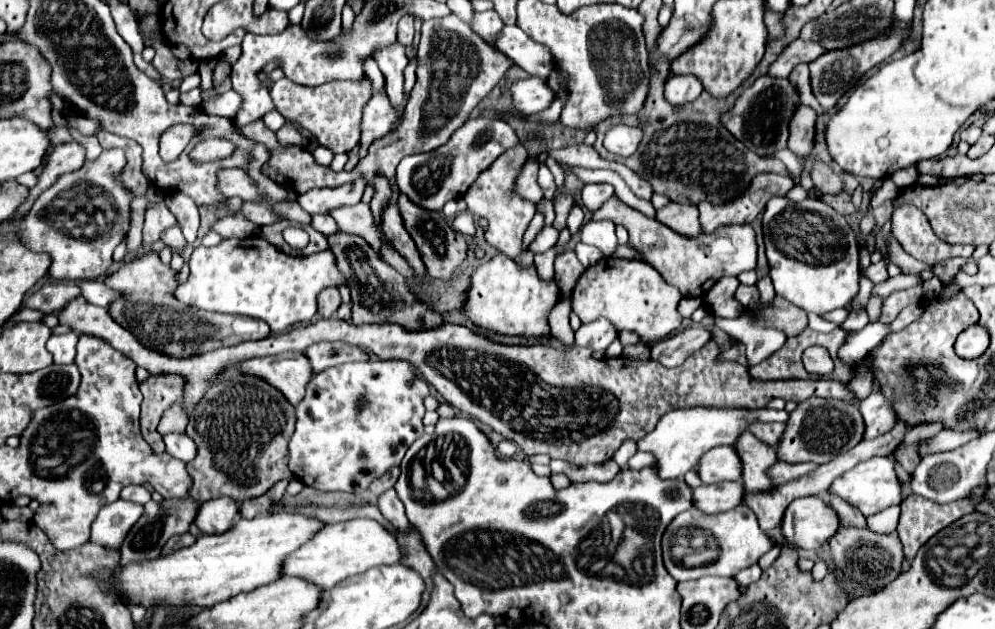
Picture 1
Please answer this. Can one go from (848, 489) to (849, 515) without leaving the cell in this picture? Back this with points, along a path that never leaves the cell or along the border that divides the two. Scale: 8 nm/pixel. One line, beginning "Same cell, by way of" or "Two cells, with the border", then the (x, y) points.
Two cells, with the border (830, 488), (832, 492), (842, 497), (842, 500), (858, 507), (866, 518)

